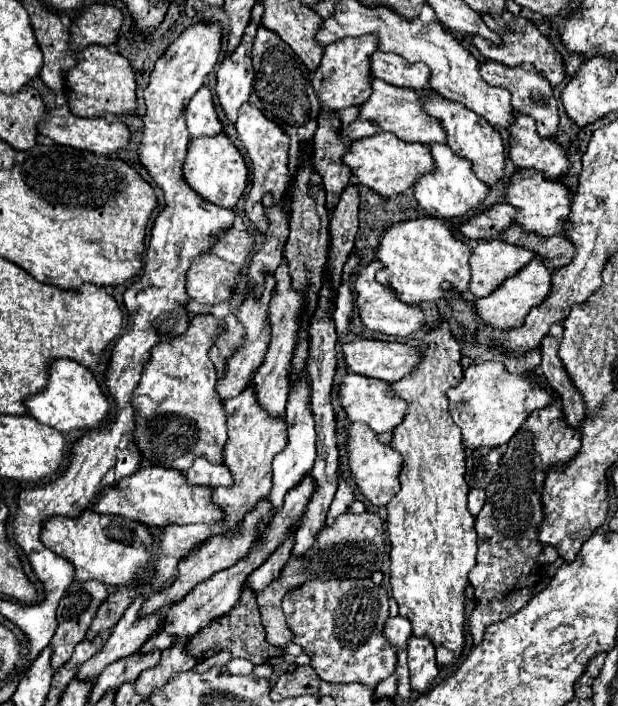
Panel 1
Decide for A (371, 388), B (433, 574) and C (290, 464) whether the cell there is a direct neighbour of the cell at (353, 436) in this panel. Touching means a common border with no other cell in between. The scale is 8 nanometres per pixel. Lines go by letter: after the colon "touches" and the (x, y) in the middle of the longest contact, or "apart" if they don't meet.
A: touches (366, 425)
B: touches (398, 472)
C: apart

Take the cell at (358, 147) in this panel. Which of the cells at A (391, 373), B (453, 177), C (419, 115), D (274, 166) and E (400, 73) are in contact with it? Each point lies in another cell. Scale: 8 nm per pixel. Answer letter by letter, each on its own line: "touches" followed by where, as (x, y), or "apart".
A: apart
B: touches (427, 171)
C: touches (403, 139)
D: apart
E: apart

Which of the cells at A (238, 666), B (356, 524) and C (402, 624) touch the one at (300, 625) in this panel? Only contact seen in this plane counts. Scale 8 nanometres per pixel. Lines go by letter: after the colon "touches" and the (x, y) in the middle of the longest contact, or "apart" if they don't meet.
A: apart
B: touches (305, 583)
C: touches (385, 635)

